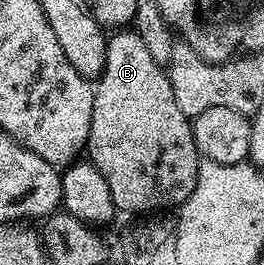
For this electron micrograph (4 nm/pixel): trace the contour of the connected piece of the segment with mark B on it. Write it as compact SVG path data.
M115 31L108 36L105 67L99 72L93 88L95 91L93 95L93 119L89 123L89 139L87 140L85 153L91 164L97 167L97 171L101 171L101 175L105 175L105 183L109 183L109 195L113 195L116 210L123 212L124 209L127 213L139 213L135 215L151 215L156 211L171 211L178 206L184 205L189 199L189 195L193 195L193 187L197 187L197 171L199 170L201 158L193 139L191 121L183 114L181 107L177 107L177 99L173 99L173 87L167 78L167 70L157 63L157 59L153 59L153 55L149 55L149 50L145 48L145 42L141 39L139 33Z

